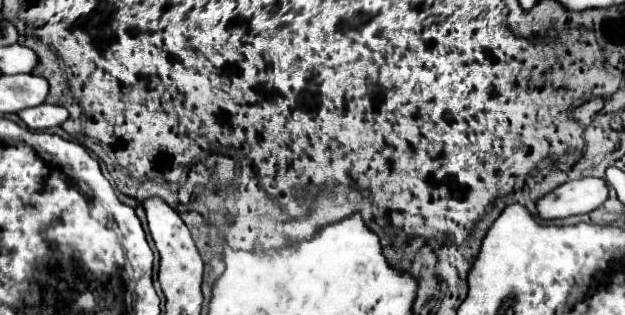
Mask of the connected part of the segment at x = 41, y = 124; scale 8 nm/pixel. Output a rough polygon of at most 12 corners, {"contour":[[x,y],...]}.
{"contour":[[41,104],[19,112],[33,130],[61,126],[69,118],[63,106]]}

